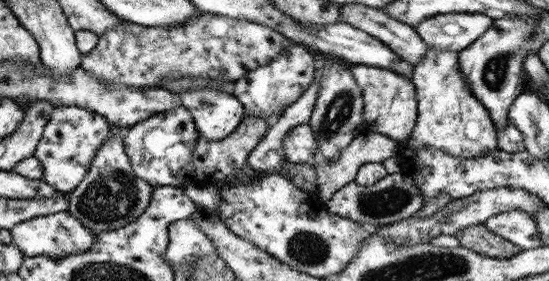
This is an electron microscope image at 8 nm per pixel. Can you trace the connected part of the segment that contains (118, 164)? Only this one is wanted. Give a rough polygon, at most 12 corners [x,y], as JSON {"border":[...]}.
{"border":[[112,124],[68,213],[94,234],[129,225],[153,188]]}

